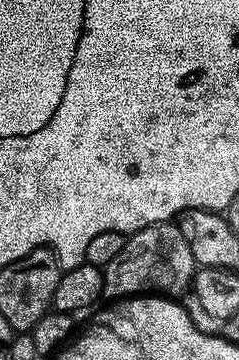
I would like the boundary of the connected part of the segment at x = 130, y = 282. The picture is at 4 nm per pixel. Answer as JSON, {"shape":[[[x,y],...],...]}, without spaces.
{"shape":[[[177,222],[153,223],[144,229],[133,232],[127,238],[124,249],[120,249],[120,254],[112,261],[108,261],[102,273],[102,294],[110,301],[121,301],[127,297],[135,295],[148,295],[151,293],[161,293],[166,297],[182,297],[191,290],[194,282],[196,264],[192,257],[192,249],[188,249],[188,241],[184,241],[184,233],[177,225]]]}

